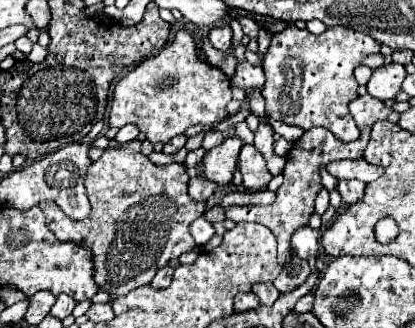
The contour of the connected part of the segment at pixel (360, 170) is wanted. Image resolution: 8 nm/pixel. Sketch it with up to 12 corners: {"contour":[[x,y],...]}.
{"contour":[[363,158],[337,160],[327,172],[339,180],[373,182],[381,168]]}

